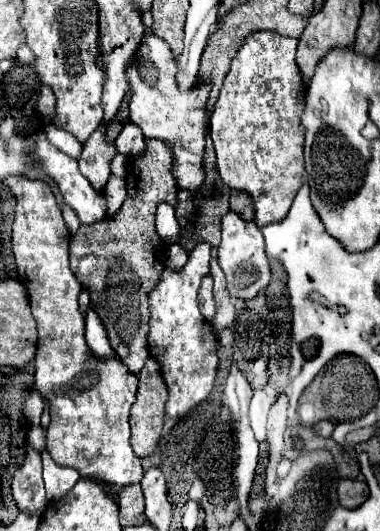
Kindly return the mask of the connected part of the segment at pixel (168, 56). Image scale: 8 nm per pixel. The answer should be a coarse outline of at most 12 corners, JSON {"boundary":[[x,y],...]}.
{"boundary":[[147,34],[129,70],[131,122],[171,144],[179,188],[205,180],[209,84],[179,92]]}

